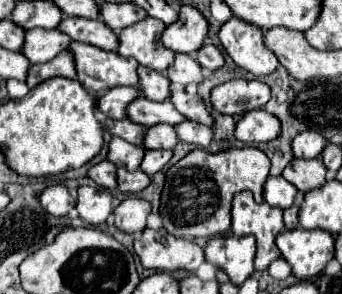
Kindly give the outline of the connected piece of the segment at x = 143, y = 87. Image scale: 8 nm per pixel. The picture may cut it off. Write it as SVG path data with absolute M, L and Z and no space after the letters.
M138 67L138 75L140 75L138 87L144 93L144 97L152 101L170 99L170 81L166 75L162 75L160 71L152 71L148 67Z

